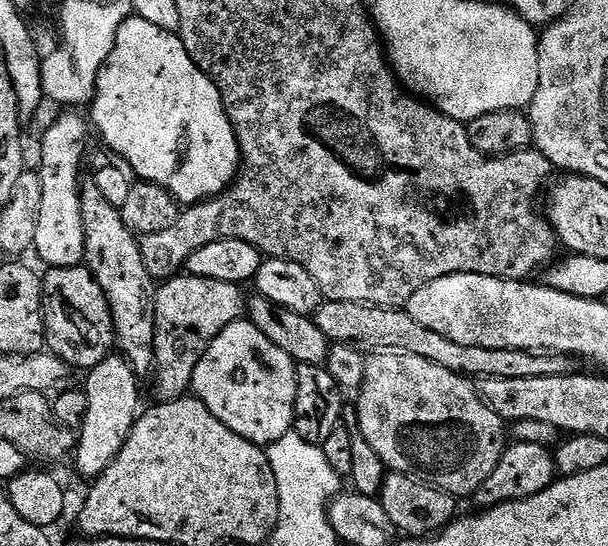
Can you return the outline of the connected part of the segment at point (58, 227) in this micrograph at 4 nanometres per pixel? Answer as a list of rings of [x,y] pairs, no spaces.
[[[67,116],[47,128],[43,145],[39,148],[37,171],[41,180],[41,212],[37,221],[37,236],[34,254],[44,260],[44,265],[53,268],[73,268],[84,263],[83,247],[85,230],[79,213],[79,167],[83,164],[83,148],[71,141],[71,120]]]

